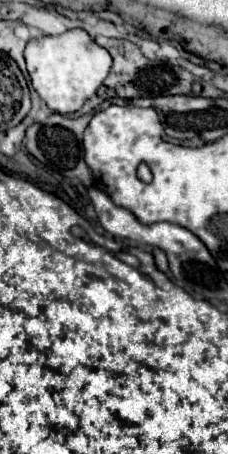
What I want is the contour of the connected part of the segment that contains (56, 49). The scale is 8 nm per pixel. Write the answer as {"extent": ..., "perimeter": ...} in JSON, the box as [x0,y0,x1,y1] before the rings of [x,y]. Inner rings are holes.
{"extent":[24,29,112,115],"perimeter":[[[70,29],[62,35],[32,39],[24,49],[24,57],[32,87],[54,113],[62,115],[82,109],[84,101],[98,91],[112,67],[110,53],[100,47],[84,29]]]}

